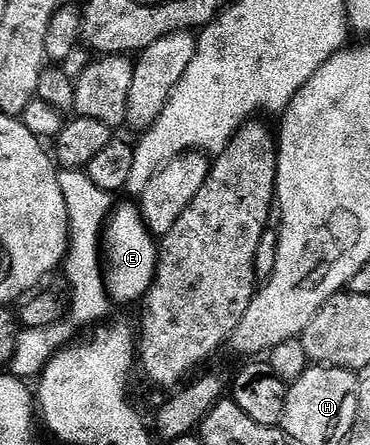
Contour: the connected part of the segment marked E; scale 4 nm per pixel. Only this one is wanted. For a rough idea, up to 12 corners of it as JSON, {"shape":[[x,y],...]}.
{"shape":[[136,204],[110,212],[103,272],[110,298],[140,302],[159,245]]}

